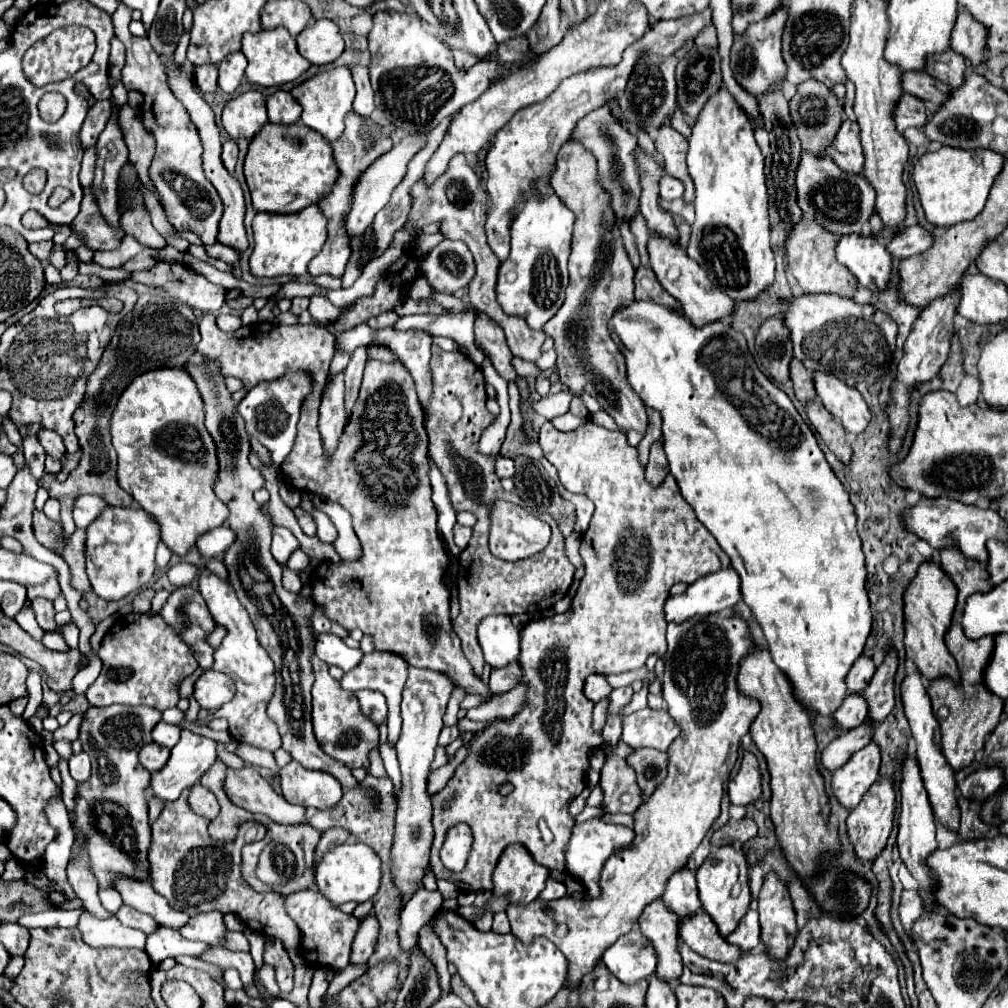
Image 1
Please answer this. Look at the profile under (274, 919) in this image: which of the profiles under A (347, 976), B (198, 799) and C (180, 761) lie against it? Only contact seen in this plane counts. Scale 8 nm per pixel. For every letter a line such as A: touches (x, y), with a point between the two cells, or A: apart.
A: apart
B: touches (193, 809)
C: touches (176, 798)

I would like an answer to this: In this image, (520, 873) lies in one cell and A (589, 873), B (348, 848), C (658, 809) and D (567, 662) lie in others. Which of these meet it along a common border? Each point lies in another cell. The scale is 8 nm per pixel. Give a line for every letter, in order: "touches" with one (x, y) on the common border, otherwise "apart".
A: apart
B: apart
C: touches (525, 905)
D: touches (529, 856)

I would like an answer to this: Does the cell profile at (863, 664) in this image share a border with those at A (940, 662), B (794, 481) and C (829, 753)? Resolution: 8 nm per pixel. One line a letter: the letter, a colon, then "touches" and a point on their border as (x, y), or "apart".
A: apart
B: touches (848, 672)
C: apart

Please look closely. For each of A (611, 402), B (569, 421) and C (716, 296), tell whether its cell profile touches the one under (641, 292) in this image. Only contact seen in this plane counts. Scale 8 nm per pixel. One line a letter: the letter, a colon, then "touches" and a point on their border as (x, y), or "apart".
A: touches (634, 284)
B: apart
C: touches (666, 290)

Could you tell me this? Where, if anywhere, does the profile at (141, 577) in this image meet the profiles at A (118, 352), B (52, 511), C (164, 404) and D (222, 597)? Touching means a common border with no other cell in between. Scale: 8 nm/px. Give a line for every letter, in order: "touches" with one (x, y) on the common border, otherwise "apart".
A: touches (122, 506)
B: apart
C: touches (152, 519)
D: apart

